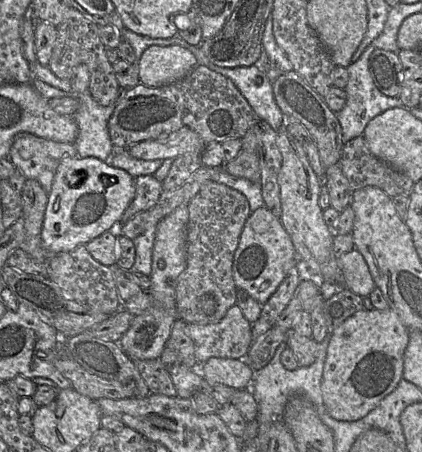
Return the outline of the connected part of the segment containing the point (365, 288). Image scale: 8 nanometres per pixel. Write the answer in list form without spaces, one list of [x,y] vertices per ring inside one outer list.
[[[354,248],[340,256],[339,264],[345,287],[361,297],[368,297],[376,284],[363,255]]]

